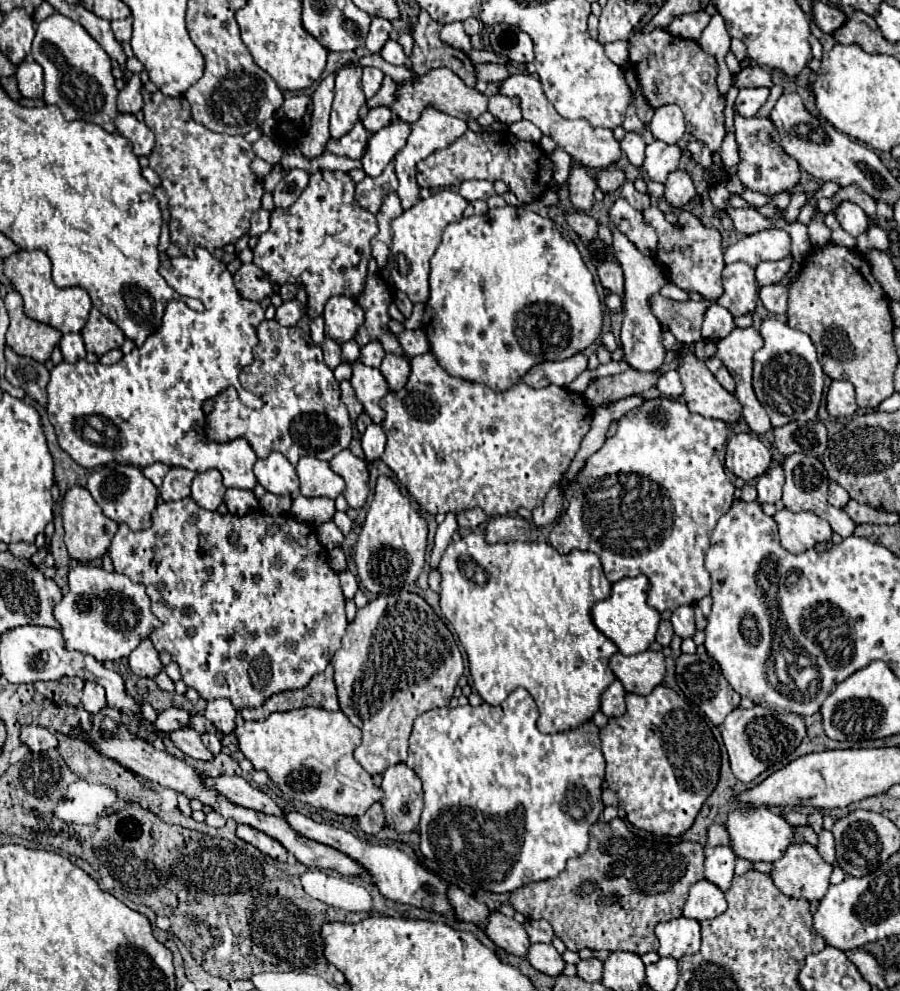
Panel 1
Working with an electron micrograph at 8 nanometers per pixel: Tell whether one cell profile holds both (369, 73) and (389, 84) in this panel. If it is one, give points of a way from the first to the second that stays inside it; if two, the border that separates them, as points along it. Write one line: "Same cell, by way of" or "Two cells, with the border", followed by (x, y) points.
Two cells, with the border (367, 100), (373, 98), (373, 96), (375, 96), (375, 94), (379, 92), (379, 90), (381, 89), (381, 84), (383, 83), (384, 75)

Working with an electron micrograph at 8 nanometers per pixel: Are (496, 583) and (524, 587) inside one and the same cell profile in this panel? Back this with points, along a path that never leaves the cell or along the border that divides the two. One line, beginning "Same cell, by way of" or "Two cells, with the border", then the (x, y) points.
Same cell, by way of (514, 571)

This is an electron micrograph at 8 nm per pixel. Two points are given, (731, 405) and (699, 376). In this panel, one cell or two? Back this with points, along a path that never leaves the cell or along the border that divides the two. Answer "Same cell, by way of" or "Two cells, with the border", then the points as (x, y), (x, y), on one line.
Same cell, by way of (702, 376)

